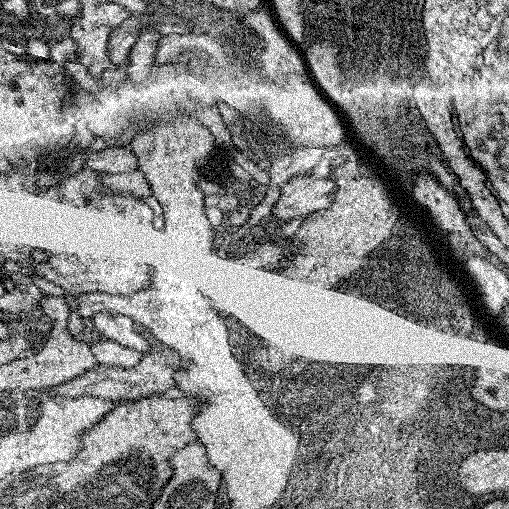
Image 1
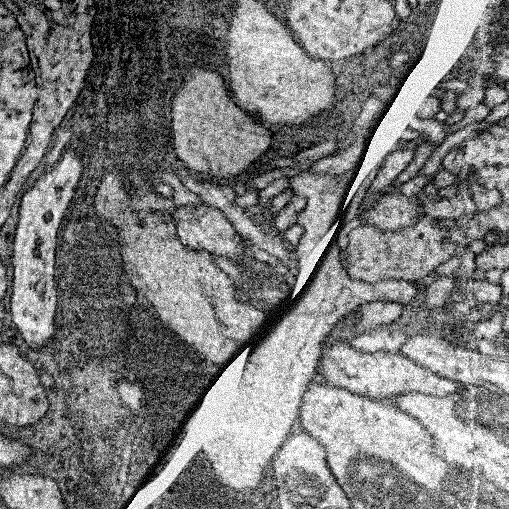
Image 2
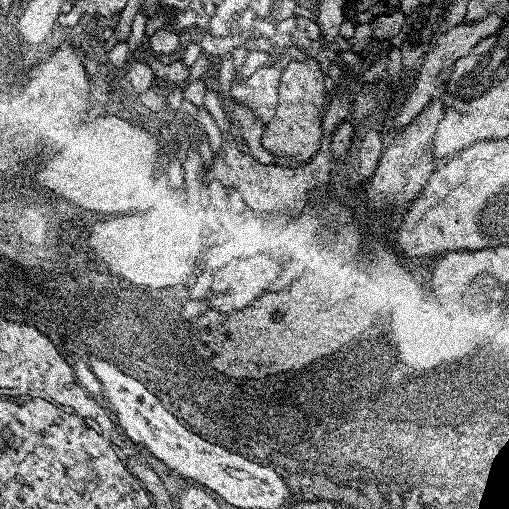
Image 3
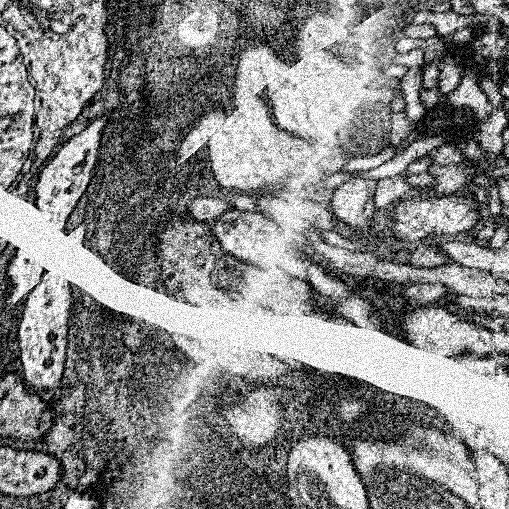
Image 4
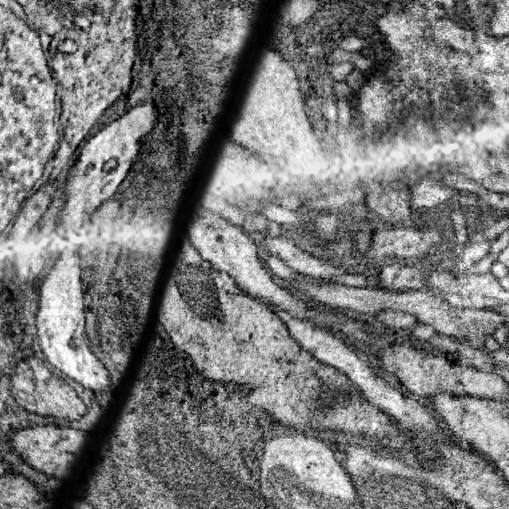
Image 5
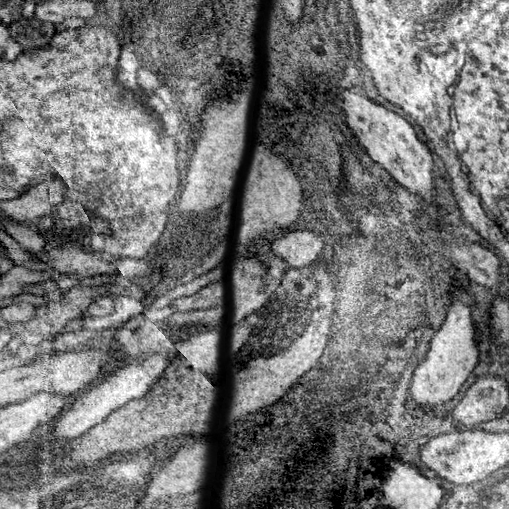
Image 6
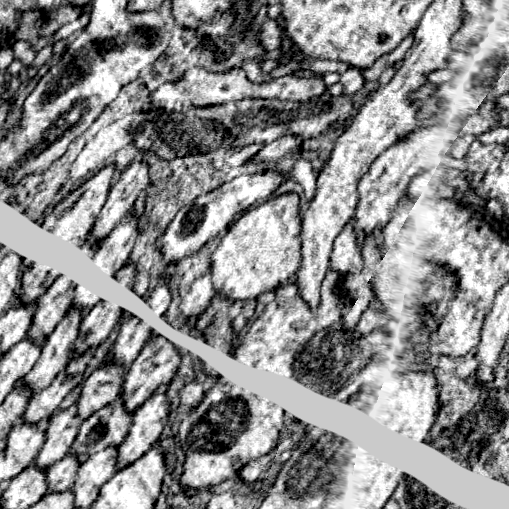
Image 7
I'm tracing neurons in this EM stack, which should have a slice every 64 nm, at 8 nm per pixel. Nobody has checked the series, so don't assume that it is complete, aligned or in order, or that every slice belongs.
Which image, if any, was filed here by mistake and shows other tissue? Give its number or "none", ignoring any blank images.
7

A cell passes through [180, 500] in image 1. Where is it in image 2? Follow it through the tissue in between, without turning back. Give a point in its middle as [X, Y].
[301, 467]

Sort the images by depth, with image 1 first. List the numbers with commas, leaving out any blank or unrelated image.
1, 2, 3, 4, 5, 6

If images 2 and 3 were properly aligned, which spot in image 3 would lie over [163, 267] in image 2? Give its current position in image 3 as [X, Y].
[248, 345]

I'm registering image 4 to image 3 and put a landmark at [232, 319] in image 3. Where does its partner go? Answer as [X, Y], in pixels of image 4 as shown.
[202, 238]

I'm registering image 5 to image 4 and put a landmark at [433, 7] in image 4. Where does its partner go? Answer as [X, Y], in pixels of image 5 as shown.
[367, 34]

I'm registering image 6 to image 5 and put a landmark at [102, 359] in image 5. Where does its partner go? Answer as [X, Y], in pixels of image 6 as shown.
[426, 369]

